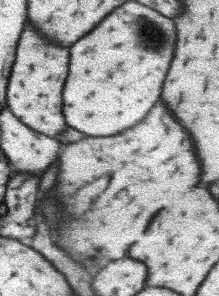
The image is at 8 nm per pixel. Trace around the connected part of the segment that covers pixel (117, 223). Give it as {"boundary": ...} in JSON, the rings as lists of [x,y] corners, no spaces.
{"boundary":[[[156,101],[154,107],[150,107],[150,111],[146,113],[146,119],[142,119],[138,125],[125,129],[120,133],[113,136],[104,137],[90,137],[90,139],[79,139],[72,143],[64,143],[66,148],[59,156],[58,175],[56,175],[56,183],[58,183],[58,189],[56,189],[56,197],[58,197],[58,203],[62,203],[64,207],[64,223],[60,223],[60,229],[58,229],[58,241],[60,241],[60,247],[68,253],[76,253],[78,255],[78,261],[80,263],[90,263],[90,266],[105,266],[106,263],[112,261],[112,259],[120,259],[124,257],[126,251],[122,251],[122,247],[126,249],[130,243],[134,243],[134,239],[138,239],[138,231],[142,231],[142,227],[146,227],[146,223],[150,221],[150,217],[160,211],[162,207],[168,207],[172,205],[180,195],[184,195],[186,191],[190,191],[190,187],[194,187],[200,179],[200,163],[196,161],[194,157],[194,147],[192,147],[192,139],[188,135],[188,131],[170,115],[168,107],[162,103],[162,101]]]}

